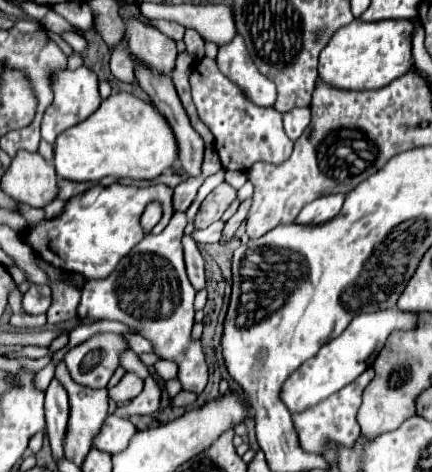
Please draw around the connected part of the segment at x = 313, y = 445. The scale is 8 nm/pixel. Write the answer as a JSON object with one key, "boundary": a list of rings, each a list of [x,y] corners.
{"boundary":[[[369,367],[369,371],[363,371],[353,383],[349,383],[345,389],[333,393],[331,397],[327,397],[325,401],[321,401],[317,407],[311,407],[309,411],[301,413],[301,415],[293,415],[293,423],[297,427],[297,435],[301,441],[301,447],[309,453],[321,453],[323,445],[327,439],[351,447],[355,443],[355,439],[361,433],[361,427],[357,423],[357,411],[361,405],[361,393],[367,387],[367,383],[371,383],[373,379],[373,369]]]}

